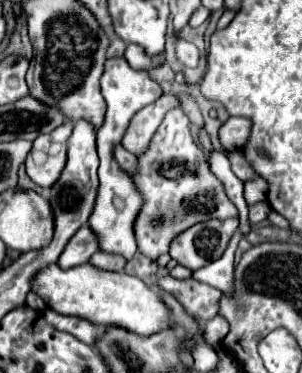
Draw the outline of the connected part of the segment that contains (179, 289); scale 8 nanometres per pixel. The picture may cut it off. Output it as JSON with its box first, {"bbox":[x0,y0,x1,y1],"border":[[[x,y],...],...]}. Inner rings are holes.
{"bbox":[156,275,222,323],"border":[[[170,275],[158,279],[156,285],[162,291],[174,295],[178,303],[184,307],[184,311],[196,321],[206,323],[218,315],[218,301],[222,297],[222,291],[212,289],[210,285],[204,285],[192,279],[178,281],[178,279],[172,279]]]}

